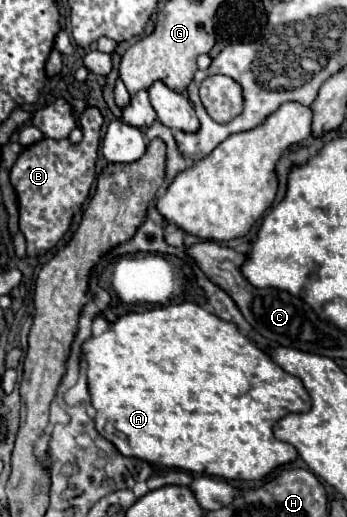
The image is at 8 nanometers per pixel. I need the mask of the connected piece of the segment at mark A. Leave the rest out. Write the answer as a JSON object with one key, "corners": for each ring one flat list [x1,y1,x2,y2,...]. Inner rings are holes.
{"corners":[[180,303,180,305,168,305,168,307,154,307,148,309,144,313,130,313,120,317,116,323,112,323,112,327,98,335,98,337,90,337,84,345,82,345,84,357,88,361,88,389,90,389,90,403,96,409,96,431,100,435,104,435,108,441,112,441,118,451,126,457,138,457,144,459,152,465,164,465,164,467,172,467,172,469,182,469,188,473,204,473,204,475,214,475,214,477,222,477,228,481,240,481,240,483,248,483,248,481,262,481,264,477,268,477,276,467,288,465,292,461,296,461,298,453,290,443,282,443,274,437,274,425,280,421,280,417,284,417,286,413,302,413,310,409,310,395,306,393,302,381,294,375,288,375,286,371,282,371,264,351,260,351,256,347,254,341,250,341,248,337,244,337,238,329,236,323,232,321,224,321,218,315,206,311,204,307,196,305,196,303],[112,421,118,433,108,433,104,427,106,423]]}

